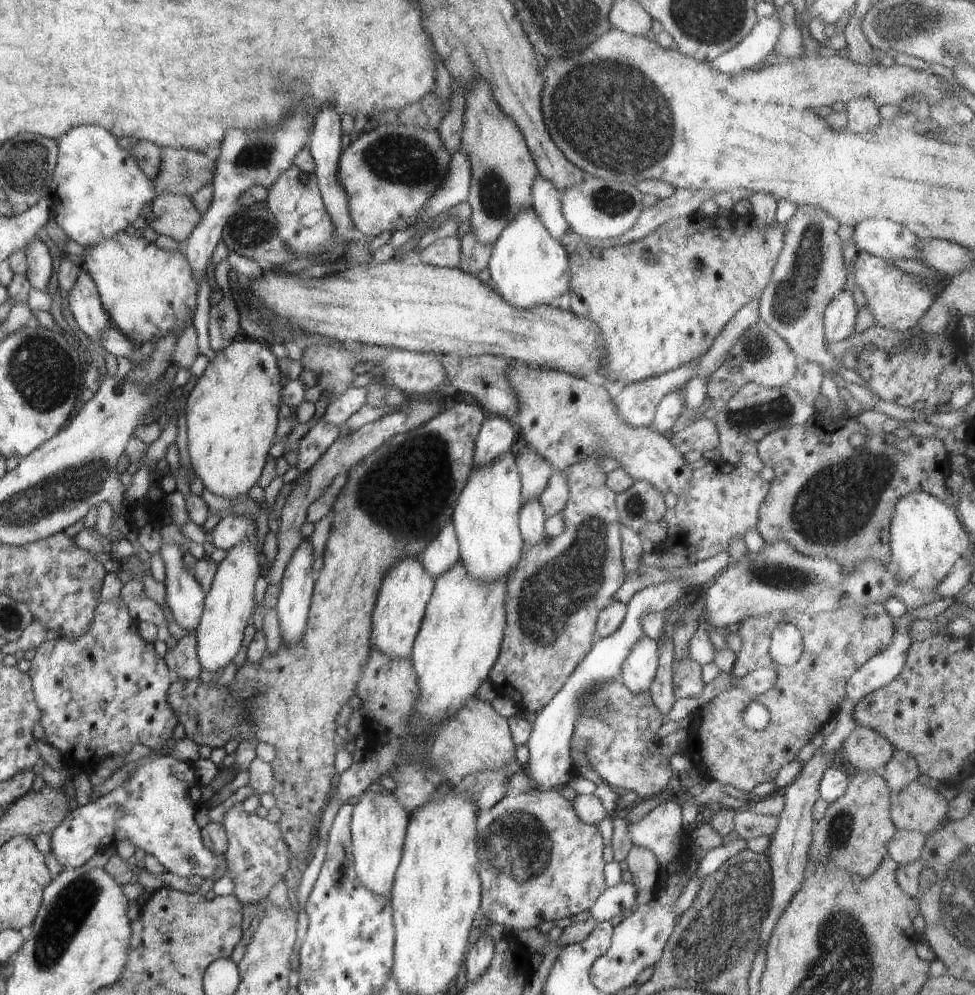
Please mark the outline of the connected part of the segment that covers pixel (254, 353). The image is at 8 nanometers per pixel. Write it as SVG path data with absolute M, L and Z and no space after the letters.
M234 340L208 362L188 396L185 413L190 464L206 490L238 498L256 485L275 442L281 388L278 359L263 341Z

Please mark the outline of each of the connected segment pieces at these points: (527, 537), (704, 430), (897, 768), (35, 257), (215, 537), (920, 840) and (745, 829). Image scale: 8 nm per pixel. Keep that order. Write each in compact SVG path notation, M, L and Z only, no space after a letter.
M532 498L521 504L518 522L524 544L536 546L543 542L545 520L546 514L544 514L539 498Z
M698 418L685 427L679 427L670 439L680 454L706 452L720 446L719 434L713 421Z
M895 751L892 758L882 768L881 774L892 795L895 796L904 786L917 780L921 772L912 756L908 756L905 752Z
M40 236L34 238L26 248L26 262L28 263L27 278L32 288L44 290L52 278L52 260L48 248Z
M228 516L219 520L213 528L211 543L217 549L232 550L238 544L250 540L250 536L254 534L255 522L246 516Z
M896 830L888 842L888 856L899 865L918 860L924 846L924 837L918 830Z
M736 811L734 829L746 841L758 836L771 837L778 828L778 814Z

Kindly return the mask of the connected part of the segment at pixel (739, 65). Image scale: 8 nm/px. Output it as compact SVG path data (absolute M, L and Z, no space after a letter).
M775 10L771 15L761 17L742 42L728 52L720 54L710 66L720 74L733 76L756 64L761 64L766 56L775 50L780 30L782 30L780 11Z

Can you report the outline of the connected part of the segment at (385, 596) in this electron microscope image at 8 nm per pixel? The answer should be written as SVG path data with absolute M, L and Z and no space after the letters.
M406 556L402 562L388 568L372 611L373 648L392 658L408 658L430 602L434 584L434 578L428 574L428 570L424 570L420 558Z

